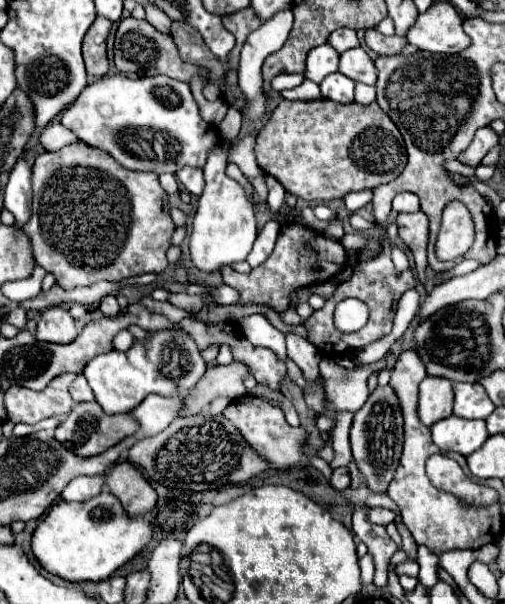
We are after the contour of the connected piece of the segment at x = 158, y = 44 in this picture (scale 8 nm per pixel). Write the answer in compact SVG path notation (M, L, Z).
M132 16L124 18L118 24L116 42L114 42L114 64L124 74L138 74L138 76L166 74L170 78L184 80L184 82L190 82L192 74L202 74L204 78L208 78L206 70L202 70L198 66L192 66L192 64L186 64L180 58L178 48L176 48L174 40L172 40L172 36L164 36L162 32L154 30L154 26L148 24L146 20L136 20Z

